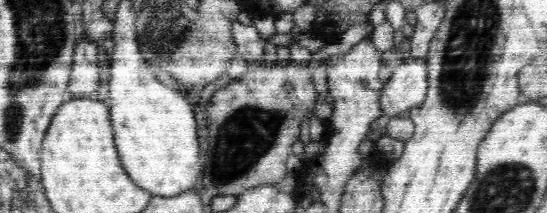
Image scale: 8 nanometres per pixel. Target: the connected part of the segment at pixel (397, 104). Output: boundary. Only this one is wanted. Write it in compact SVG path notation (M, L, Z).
M407 57L403 63L391 68L391 77L380 93L382 115L398 117L399 112L418 107L424 101L428 89L425 59Z

